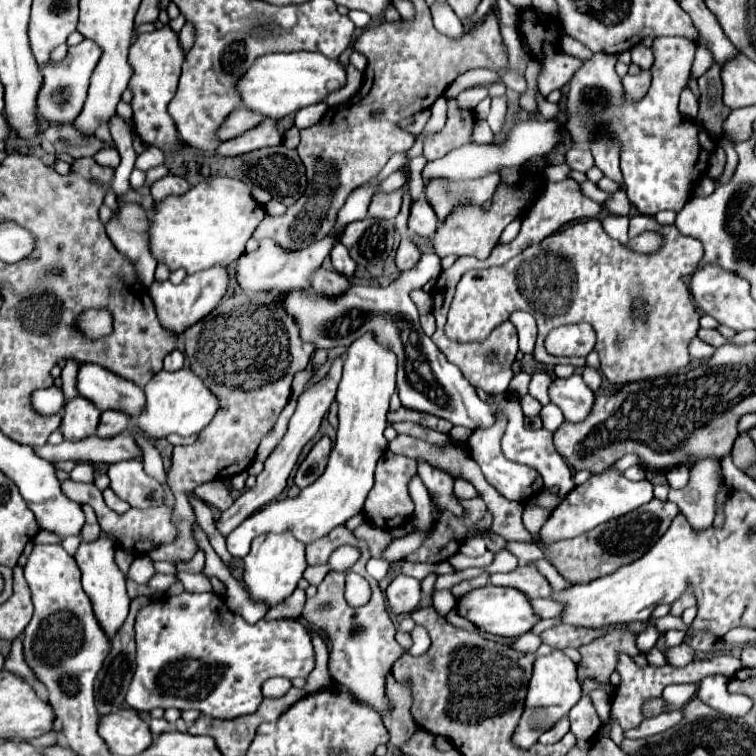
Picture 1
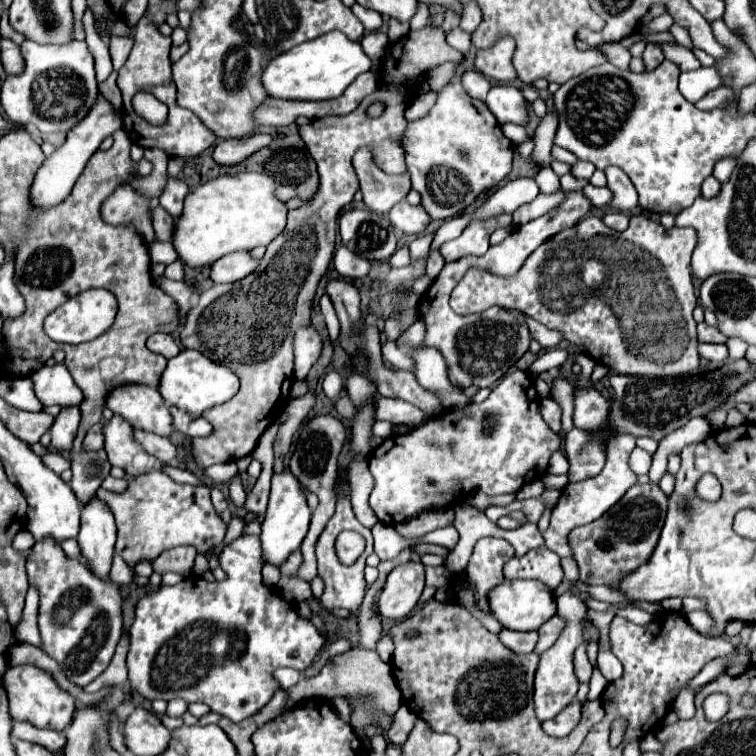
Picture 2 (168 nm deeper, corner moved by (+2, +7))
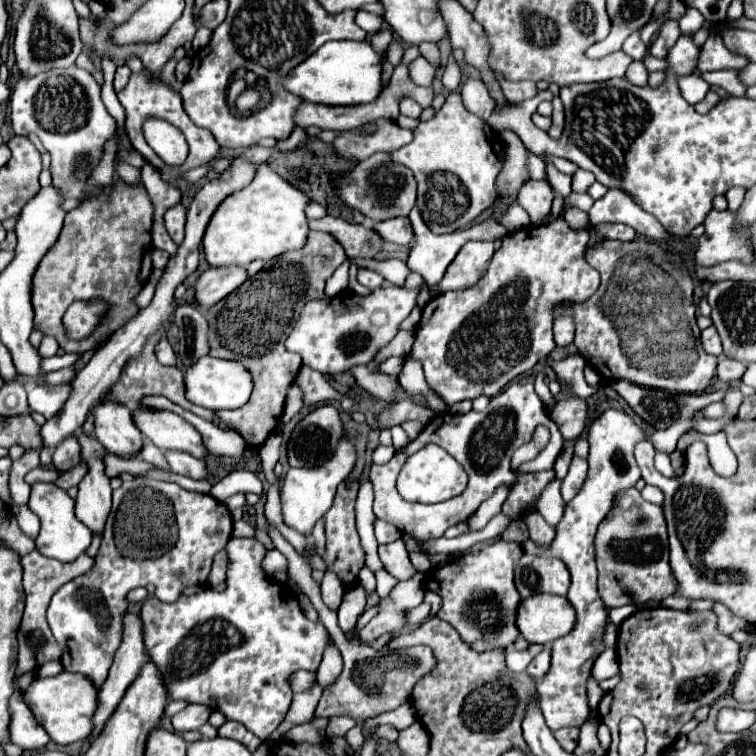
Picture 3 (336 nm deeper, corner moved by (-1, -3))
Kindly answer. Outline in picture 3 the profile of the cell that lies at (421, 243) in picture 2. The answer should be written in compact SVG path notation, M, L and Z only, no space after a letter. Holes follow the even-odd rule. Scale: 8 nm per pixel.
M383 286L369 296L357 296L351 290L343 290L333 298L315 298L303 306L285 346L289 352L301 354L303 364L321 374L341 374L359 364L367 366L373 362L379 348L387 346L399 332L399 324L415 308L417 294L417 290Z

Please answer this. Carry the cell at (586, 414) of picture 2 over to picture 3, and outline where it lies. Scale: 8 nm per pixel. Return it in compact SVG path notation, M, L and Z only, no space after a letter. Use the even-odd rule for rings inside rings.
M607 410L589 426L589 472L579 494L567 504L565 516L557 524L557 536L551 542L551 556L561 558L571 572L569 602L577 610L577 624L571 634L553 642L551 668L547 676L537 684L539 706L543 710L547 726L555 732L563 726L581 726L591 708L587 704L587 680L591 668L603 646L603 634L607 626L607 610L597 592L597 568L595 568L595 532L599 522L613 508L615 492L635 486L641 478L641 470L633 458L633 446L643 440L643 430L633 422L631 416L619 410Z

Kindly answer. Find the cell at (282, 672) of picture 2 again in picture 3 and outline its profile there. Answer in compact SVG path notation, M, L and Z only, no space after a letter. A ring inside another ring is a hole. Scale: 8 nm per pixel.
M297 670L291 674L291 688L293 688L293 692L305 692L315 684L315 680L317 680L315 672Z

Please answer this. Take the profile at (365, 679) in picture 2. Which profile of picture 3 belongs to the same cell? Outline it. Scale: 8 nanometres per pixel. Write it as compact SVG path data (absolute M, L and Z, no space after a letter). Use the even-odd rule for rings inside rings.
M333 716L329 718L325 730L326 736L332 737L334 735L343 737L356 723L356 720L349 716Z

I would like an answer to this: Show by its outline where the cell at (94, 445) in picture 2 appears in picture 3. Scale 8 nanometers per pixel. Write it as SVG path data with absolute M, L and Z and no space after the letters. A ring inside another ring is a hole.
M79 462L73 470L61 472L59 478L57 478L53 484L59 486L59 488L63 488L63 490L69 490L71 486L77 486L77 484L79 484L79 480L85 476L85 472L87 472L87 466L85 466L83 462Z

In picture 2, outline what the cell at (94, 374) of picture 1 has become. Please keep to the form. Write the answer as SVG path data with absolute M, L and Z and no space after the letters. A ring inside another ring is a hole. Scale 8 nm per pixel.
M128 384L122 388L112 388L112 392L108 392L106 406L144 432L170 436L174 430L168 406L152 386Z

